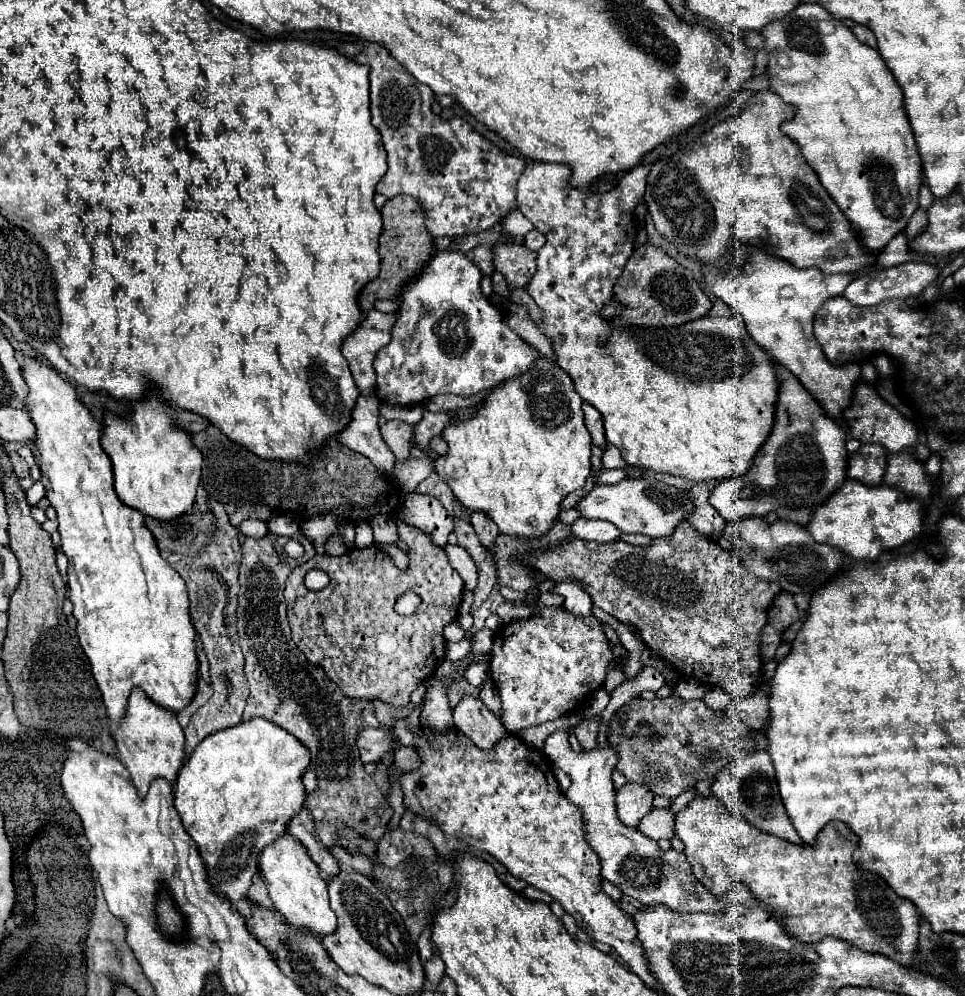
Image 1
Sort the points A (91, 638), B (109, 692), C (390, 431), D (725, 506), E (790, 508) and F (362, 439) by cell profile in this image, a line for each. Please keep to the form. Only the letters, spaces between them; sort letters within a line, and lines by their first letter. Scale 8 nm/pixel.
A B
C
D E
F

